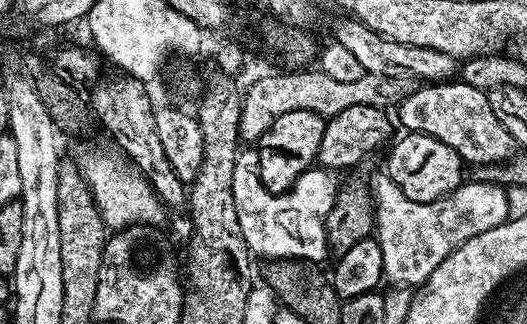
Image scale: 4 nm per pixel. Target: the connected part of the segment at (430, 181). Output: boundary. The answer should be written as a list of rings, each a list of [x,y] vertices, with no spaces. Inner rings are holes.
[[[403,133],[403,136],[399,140],[397,139],[390,144],[392,147],[391,152],[387,155],[385,174],[394,185],[397,185],[397,189],[401,189],[401,193],[405,197],[409,197],[409,201],[424,203],[440,199],[448,195],[450,191],[455,191],[460,183],[464,182],[463,159],[449,145],[437,141],[437,137]]]

